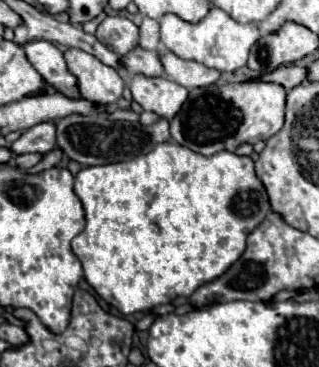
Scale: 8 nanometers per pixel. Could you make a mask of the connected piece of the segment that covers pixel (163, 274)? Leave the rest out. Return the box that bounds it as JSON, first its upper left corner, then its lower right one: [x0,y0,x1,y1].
[71,142,271,314]

